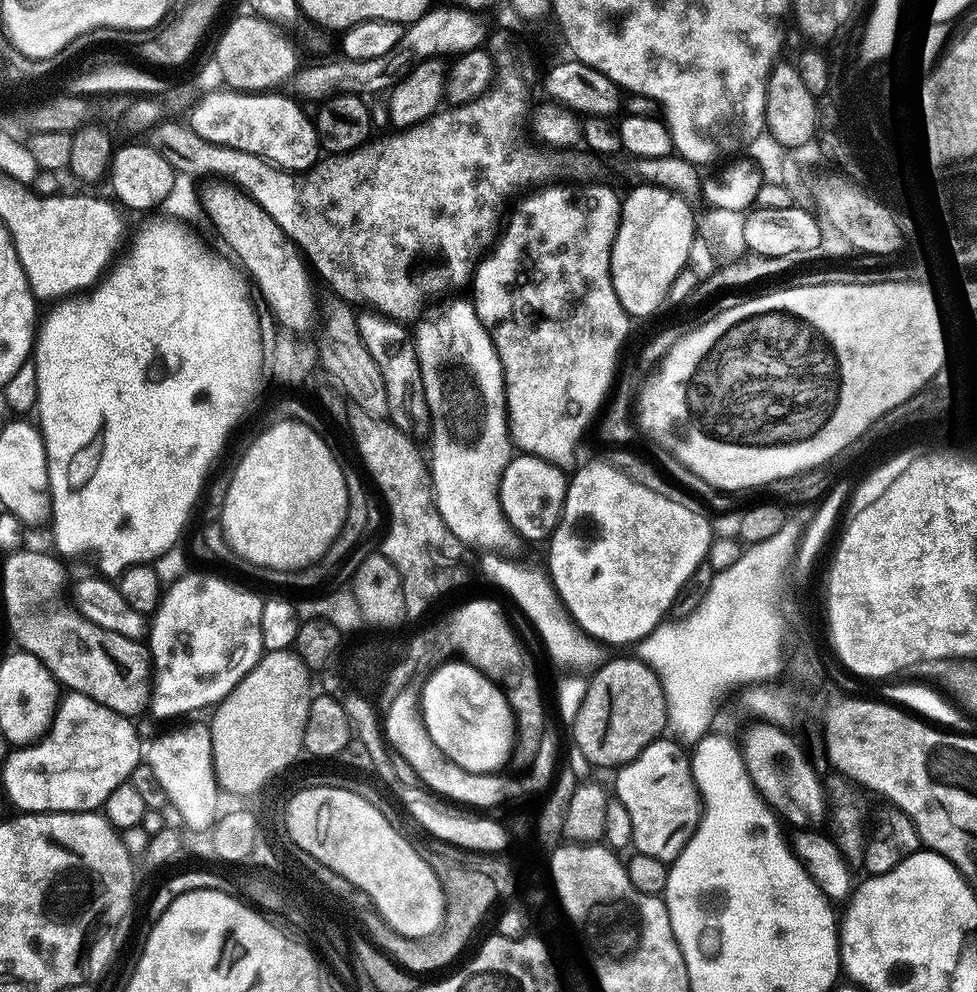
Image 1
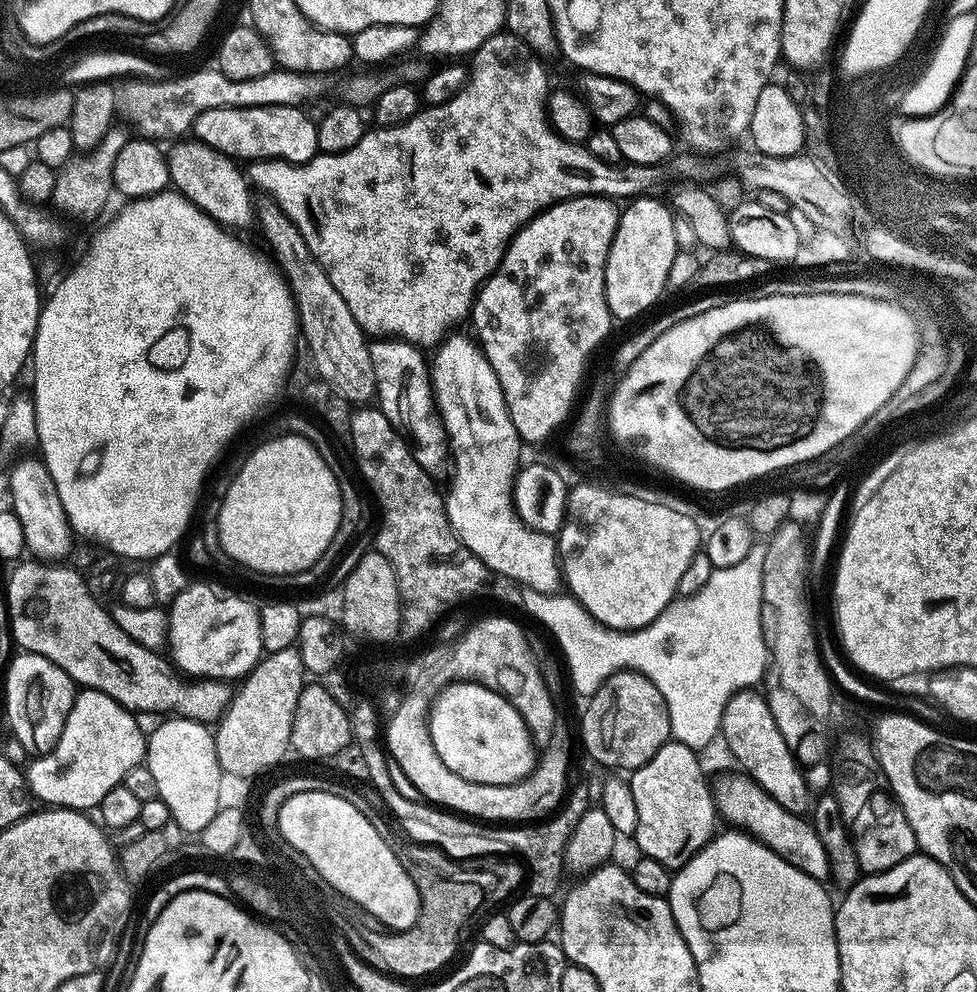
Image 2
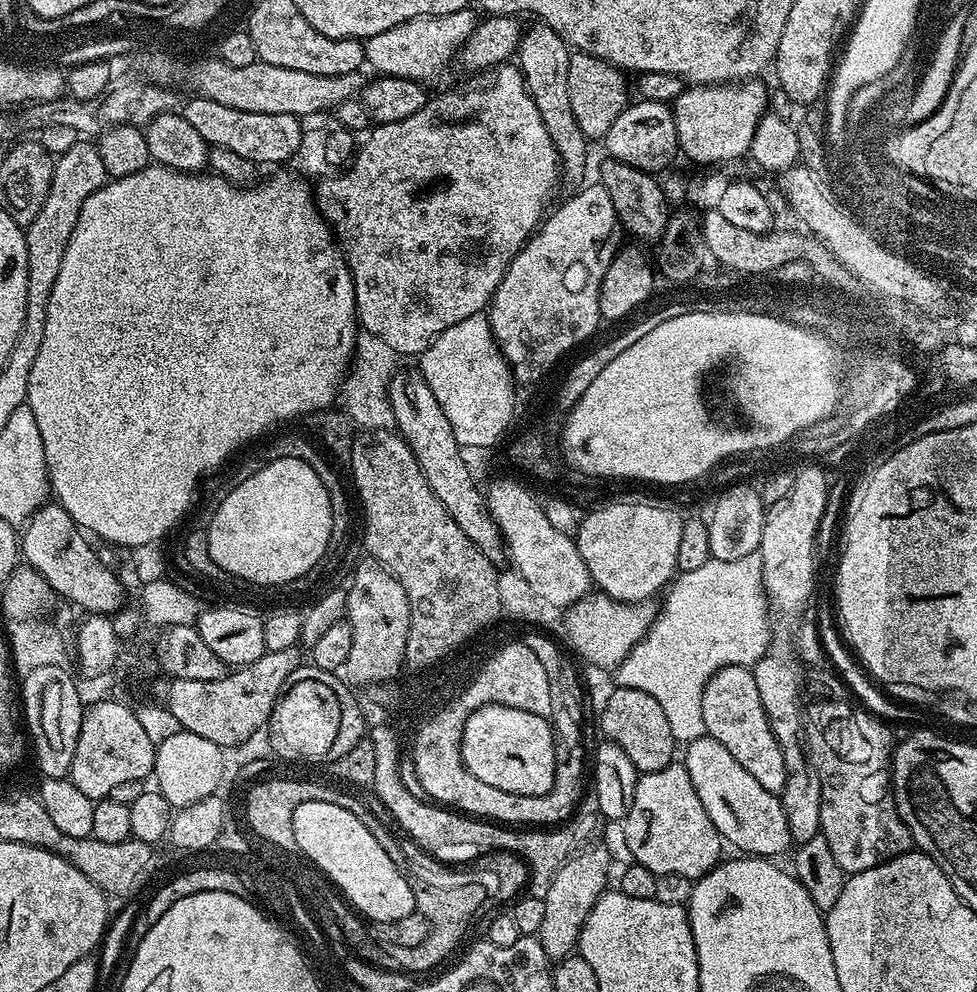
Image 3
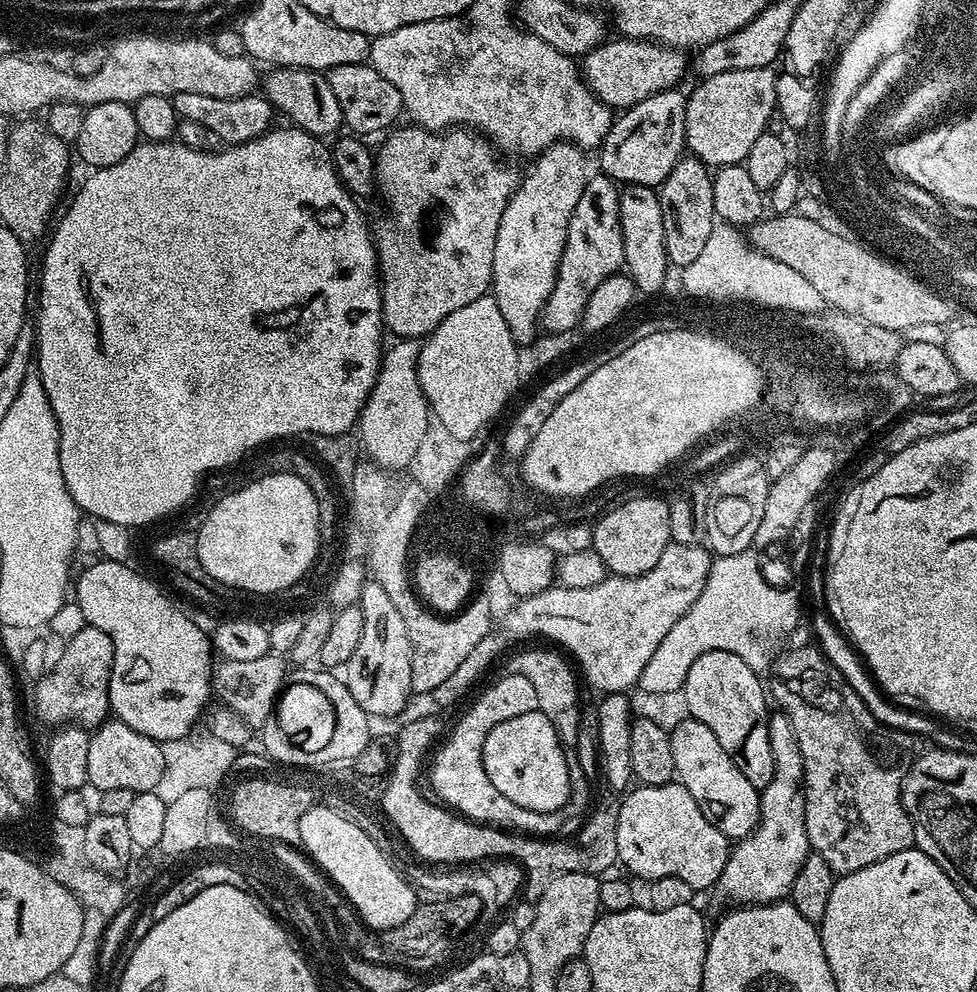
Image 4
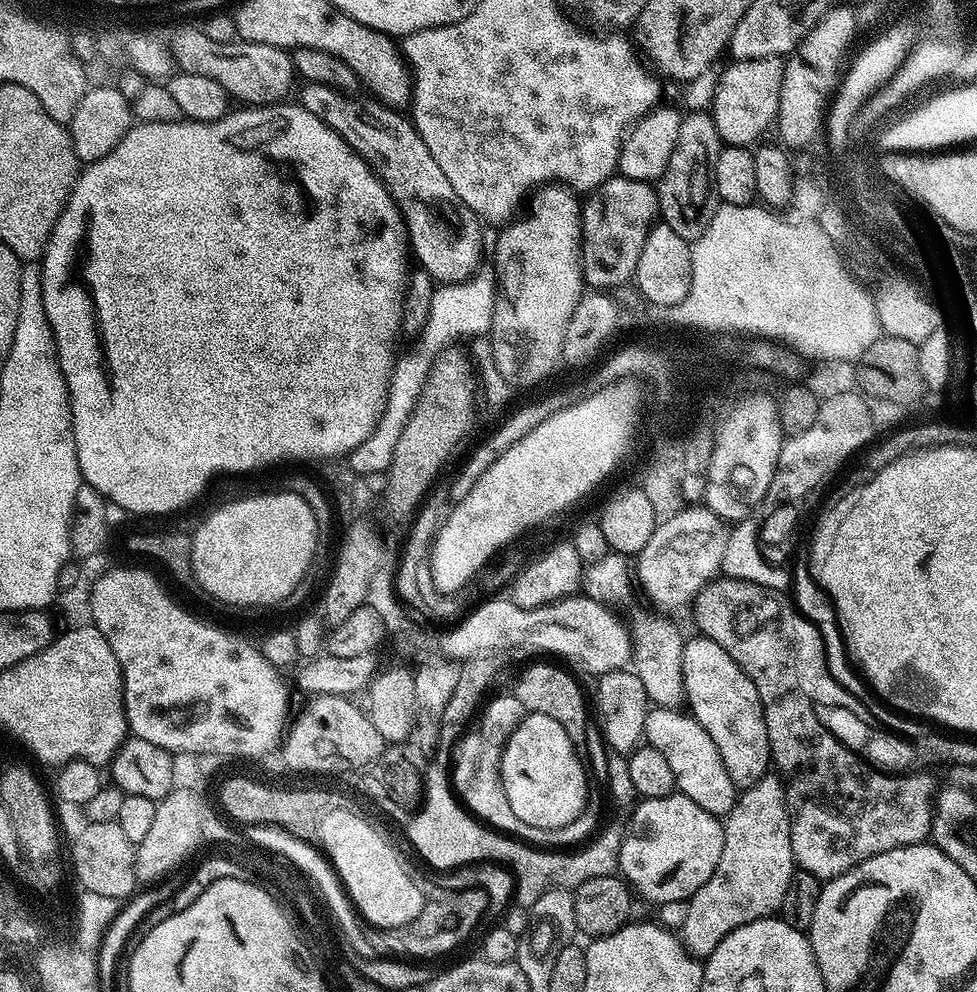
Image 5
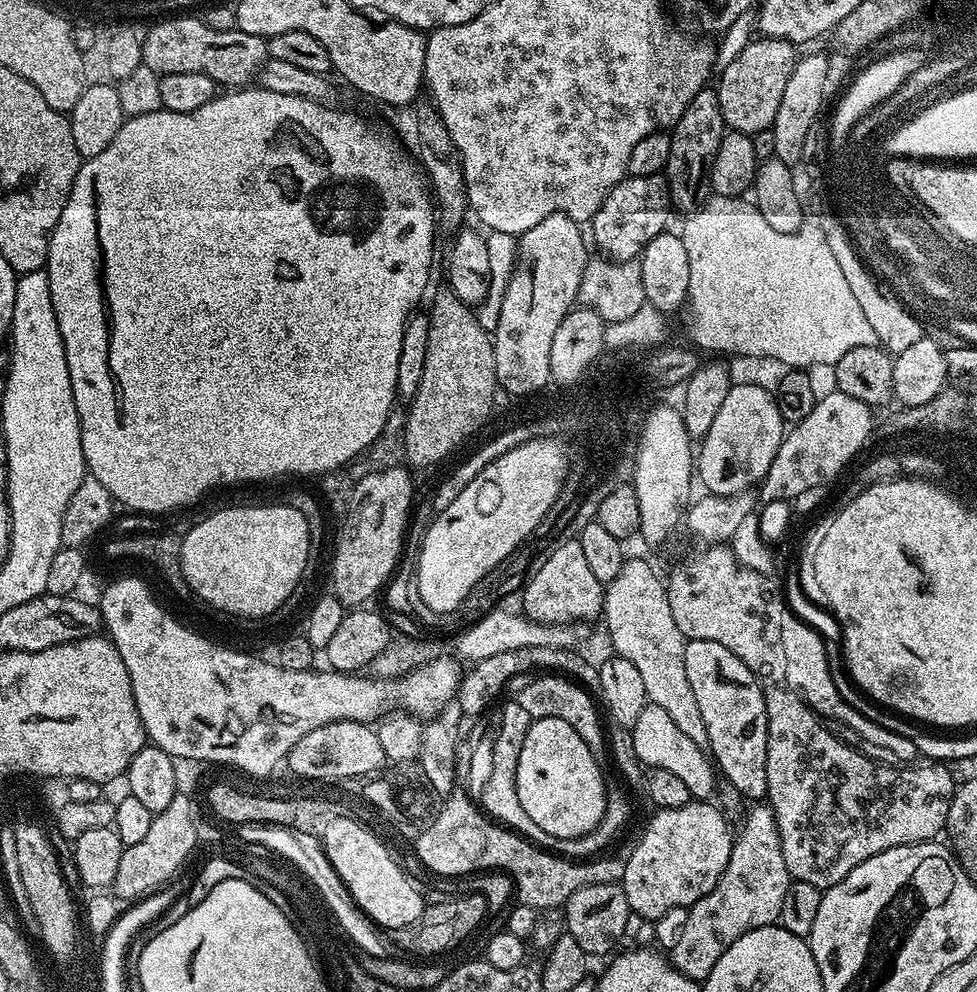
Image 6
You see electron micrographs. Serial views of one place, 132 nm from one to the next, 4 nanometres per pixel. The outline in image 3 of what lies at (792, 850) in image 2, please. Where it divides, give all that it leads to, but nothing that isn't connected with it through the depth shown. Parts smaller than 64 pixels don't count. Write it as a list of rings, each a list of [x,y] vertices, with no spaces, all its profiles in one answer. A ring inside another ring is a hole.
[[[702,735],[696,740],[690,741],[683,749],[684,757],[682,763],[686,771],[690,774],[690,782],[694,782],[694,790],[698,794],[702,806],[706,809],[706,814],[710,814],[710,822],[718,830],[721,841],[733,844],[736,848],[741,848],[741,853],[757,858],[780,858],[788,847],[793,847],[794,841],[792,831],[786,822],[784,807],[780,805],[779,795],[775,792],[762,790],[758,783],[747,770],[734,759],[734,754],[722,746],[710,735]]]

